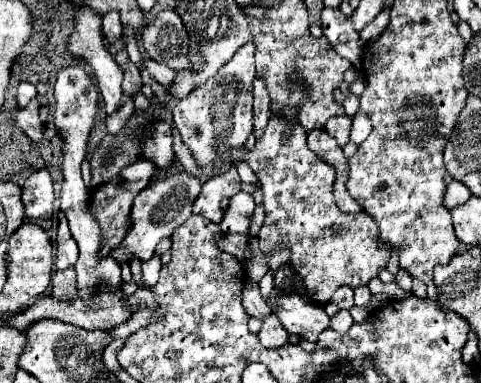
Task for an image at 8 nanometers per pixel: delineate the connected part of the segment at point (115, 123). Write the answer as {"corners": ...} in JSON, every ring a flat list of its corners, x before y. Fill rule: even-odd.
{"corners":[[133,97,129,99,129,101,125,101,113,115,107,115,107,129,109,129,109,133,113,133,113,135,117,135,131,119,133,119,133,115,135,115,135,105,133,105]]}

